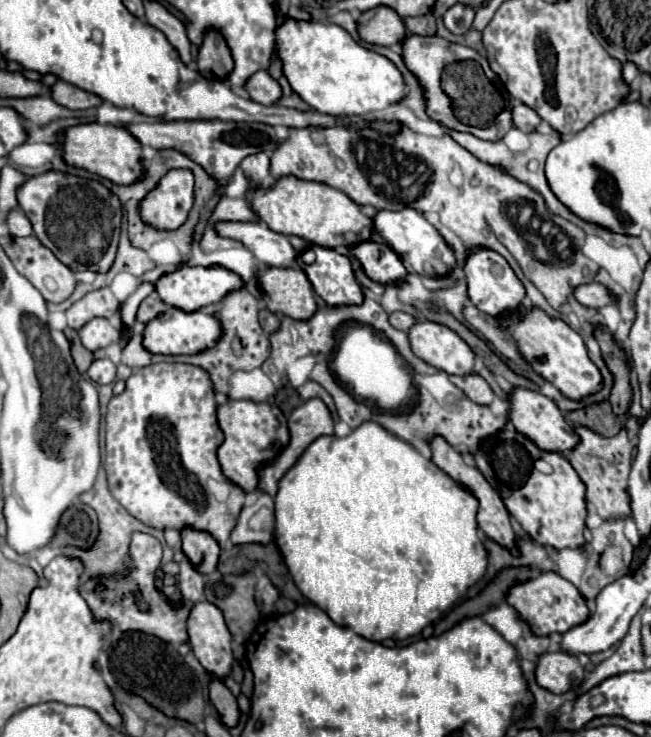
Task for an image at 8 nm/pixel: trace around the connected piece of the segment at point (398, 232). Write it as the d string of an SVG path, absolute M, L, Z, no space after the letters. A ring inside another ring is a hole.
M405 207L401 211L385 211L379 209L373 215L373 231L389 245L393 251L403 259L407 267L411 267L419 275L447 275L451 267L457 265L455 251L449 247L449 243L441 237L441 233L415 209Z

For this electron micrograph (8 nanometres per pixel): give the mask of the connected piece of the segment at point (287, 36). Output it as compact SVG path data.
M285 19L275 29L275 51L291 89L315 111L325 115L367 115L403 99L403 77L383 55L353 41L339 25Z

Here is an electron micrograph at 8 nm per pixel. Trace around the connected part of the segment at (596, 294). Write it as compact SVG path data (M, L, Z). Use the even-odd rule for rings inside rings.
M587 283L587 285L579 285L573 289L575 299L585 305L585 307L593 307L593 309L601 309L605 305L613 305L613 297L609 295L609 291L601 285L601 283Z

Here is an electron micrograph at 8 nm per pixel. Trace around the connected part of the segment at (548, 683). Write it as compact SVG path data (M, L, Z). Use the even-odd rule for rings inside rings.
M555 651L543 653L535 665L535 681L551 693L565 693L583 681L585 669L577 657Z

